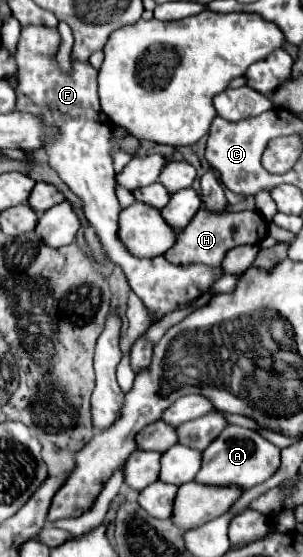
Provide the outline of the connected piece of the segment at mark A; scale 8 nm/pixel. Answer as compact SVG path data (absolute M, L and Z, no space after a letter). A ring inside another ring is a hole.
M229 425L205 451L203 451L203 465L195 481L205 485L241 485L249 489L267 481L279 469L279 447L269 443L263 435L243 429L237 425Z

